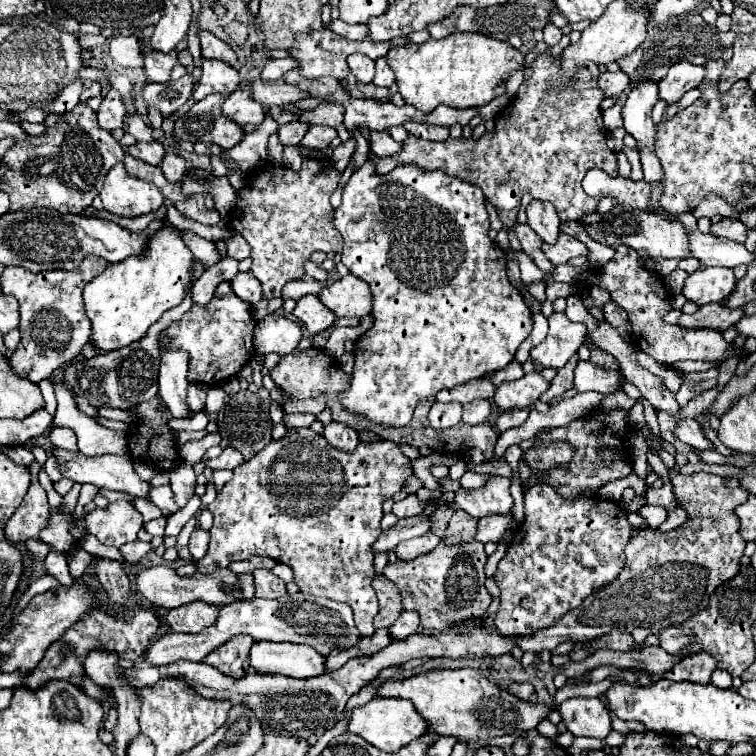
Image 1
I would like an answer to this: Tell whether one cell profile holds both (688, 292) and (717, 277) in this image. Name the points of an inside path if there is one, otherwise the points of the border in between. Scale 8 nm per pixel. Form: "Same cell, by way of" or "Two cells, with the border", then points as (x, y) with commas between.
Same cell, by way of (702, 281)

